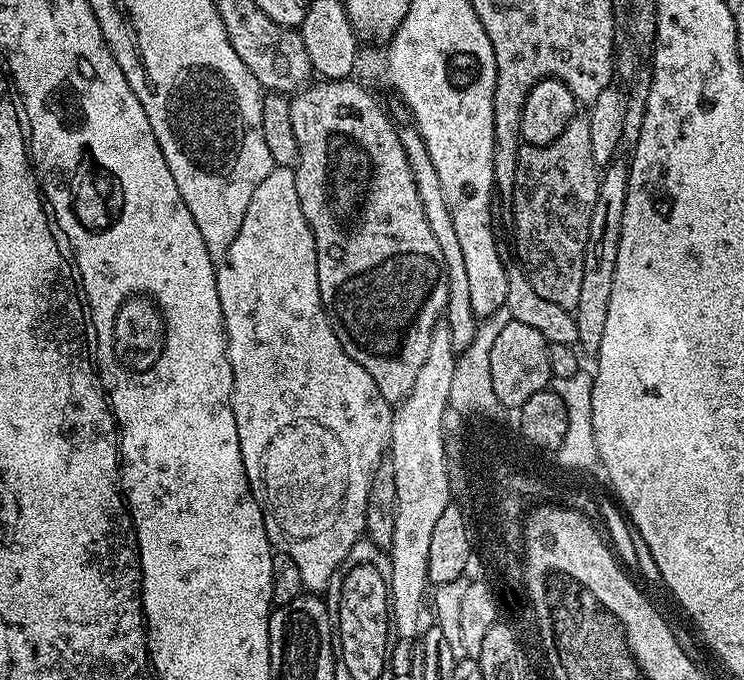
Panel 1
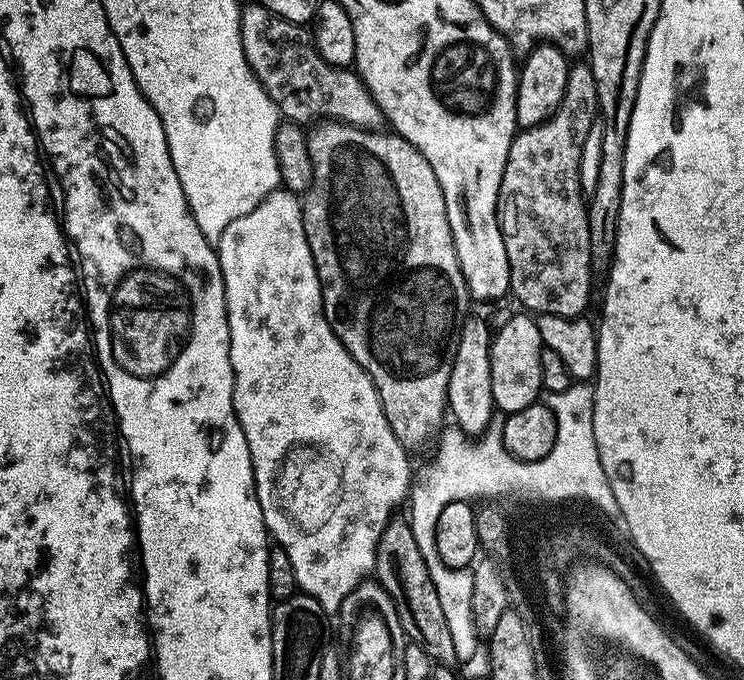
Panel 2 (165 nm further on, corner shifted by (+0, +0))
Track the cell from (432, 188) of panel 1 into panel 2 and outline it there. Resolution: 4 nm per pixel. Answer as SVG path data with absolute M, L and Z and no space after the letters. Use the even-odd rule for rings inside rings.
M476 314L469 315L462 326L462 334L458 338L458 354L454 354L454 366L450 370L446 408L454 424L469 438L481 437L494 413L490 386L490 350L493 335L493 329L485 317L483 320Z

